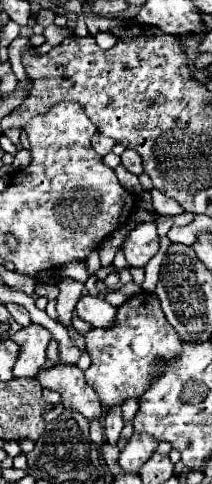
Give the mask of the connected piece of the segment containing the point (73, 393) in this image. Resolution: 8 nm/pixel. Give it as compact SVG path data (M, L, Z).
M53 365L51 369L41 369L37 381L41 387L61 395L63 409L75 409L89 423L101 419L103 407L99 405L99 395L87 385L83 371L77 365Z

